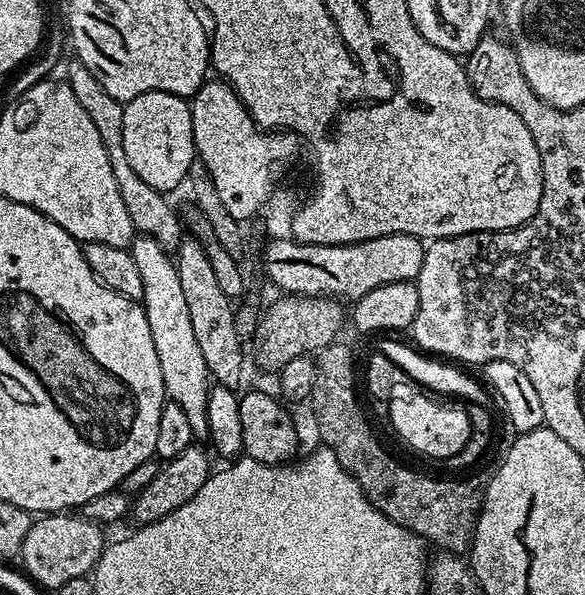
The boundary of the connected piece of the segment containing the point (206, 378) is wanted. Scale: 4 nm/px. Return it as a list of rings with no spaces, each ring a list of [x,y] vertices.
[[[145,236],[135,237],[128,249],[140,272],[140,281],[144,284],[140,305],[148,316],[152,344],[156,344],[156,356],[160,359],[160,376],[164,376],[166,397],[169,401],[180,404],[195,439],[205,439],[208,435],[208,396],[212,379],[208,364],[204,364],[204,356],[200,353],[200,344],[196,344],[184,288],[180,285],[178,263],[171,251]]]

